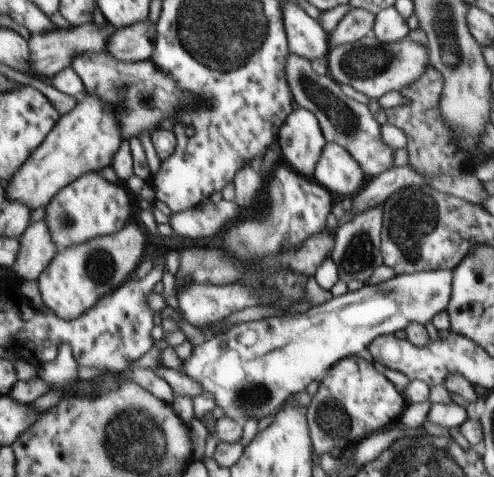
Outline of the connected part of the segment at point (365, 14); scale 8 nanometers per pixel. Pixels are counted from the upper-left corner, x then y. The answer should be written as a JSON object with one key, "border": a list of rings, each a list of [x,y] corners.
{"border":[[[351,8],[333,32],[329,34],[330,49],[336,45],[356,42],[368,34],[372,34],[375,16],[369,10]]]}

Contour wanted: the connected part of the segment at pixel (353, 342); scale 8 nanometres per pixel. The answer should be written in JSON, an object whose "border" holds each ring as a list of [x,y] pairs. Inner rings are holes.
{"border":[[[448,269],[404,273],[377,285],[364,284],[357,291],[348,291],[339,297],[332,297],[327,303],[312,307],[301,314],[286,314],[280,320],[268,318],[238,324],[194,347],[192,356],[183,361],[184,368],[181,372],[202,384],[204,392],[214,394],[217,406],[224,410],[226,417],[233,418],[240,426],[244,426],[248,419],[260,420],[274,414],[281,404],[289,401],[297,392],[306,389],[312,381],[320,381],[329,367],[333,367],[339,360],[349,356],[360,356],[368,360],[369,344],[377,336],[393,335],[398,330],[406,329],[410,323],[420,323],[424,326],[428,324],[439,312],[447,310],[452,283],[453,272]]]}

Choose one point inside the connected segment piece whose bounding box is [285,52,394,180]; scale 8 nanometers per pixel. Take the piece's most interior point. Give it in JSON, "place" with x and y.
{"place":[344,121]}

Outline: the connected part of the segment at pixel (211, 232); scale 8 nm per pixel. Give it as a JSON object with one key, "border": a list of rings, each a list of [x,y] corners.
{"border":[[[220,200],[208,202],[191,209],[172,214],[169,224],[172,230],[184,238],[208,238],[220,234],[220,230],[238,216],[238,204]]]}

